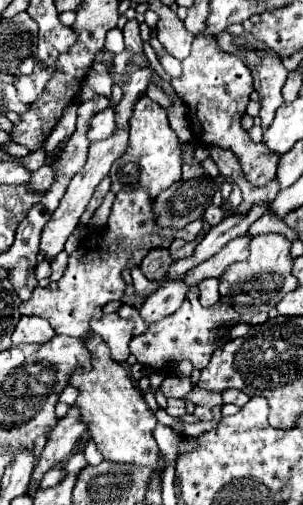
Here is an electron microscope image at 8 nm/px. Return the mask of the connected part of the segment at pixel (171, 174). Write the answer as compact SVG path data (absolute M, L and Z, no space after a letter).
M141 95L133 107L133 115L129 119L127 151L115 161L109 177L113 193L147 189L151 199L155 199L163 189L171 187L175 181L181 179L179 139L175 137L175 131L167 125L165 109L147 95Z

